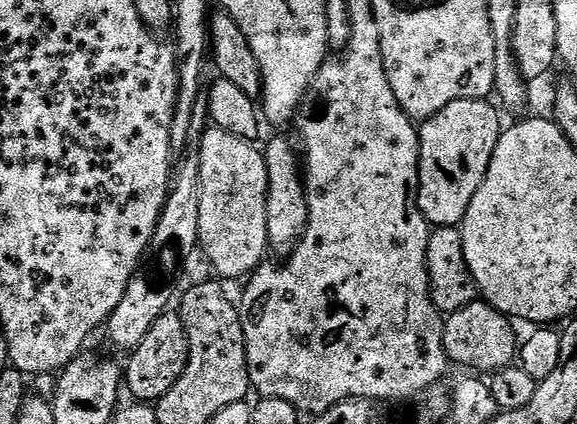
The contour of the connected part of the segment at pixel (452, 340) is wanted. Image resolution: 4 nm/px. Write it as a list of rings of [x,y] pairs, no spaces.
[[[484,300],[472,301],[467,307],[448,314],[444,318],[445,330],[443,331],[443,347],[445,356],[454,366],[466,365],[469,369],[482,369],[485,375],[492,375],[501,369],[508,369],[519,357],[519,336],[513,330],[514,322],[504,317],[499,311],[495,311],[486,305]]]

